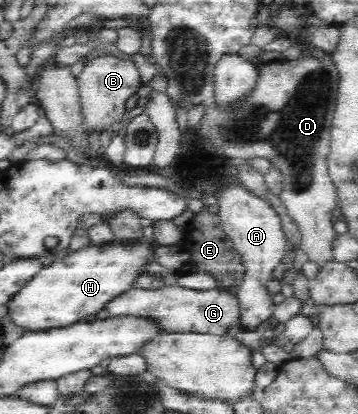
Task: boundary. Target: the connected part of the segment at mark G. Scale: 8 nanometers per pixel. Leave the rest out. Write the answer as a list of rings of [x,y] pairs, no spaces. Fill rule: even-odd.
[[[179,285],[164,286],[157,290],[131,288],[125,294],[119,294],[105,306],[111,317],[147,317],[159,325],[165,333],[175,331],[193,331],[197,334],[214,334],[215,336],[237,336],[243,331],[240,323],[240,306],[238,298],[229,291],[212,288],[197,291]]]

